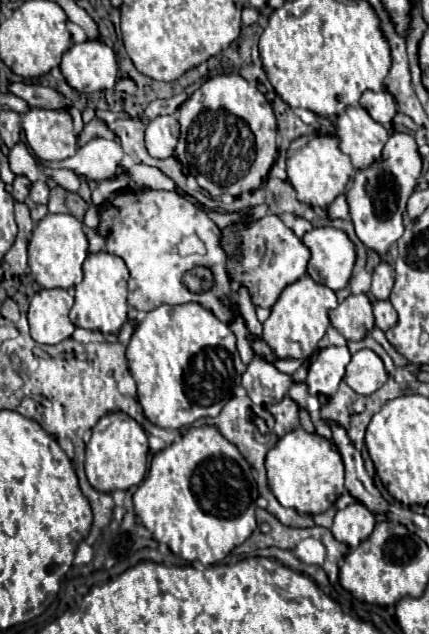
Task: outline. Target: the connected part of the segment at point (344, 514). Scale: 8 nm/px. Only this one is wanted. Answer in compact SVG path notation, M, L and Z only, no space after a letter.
M353 503L341 511L337 511L331 533L337 541L347 543L349 547L357 547L361 541L365 541L377 523L377 517L365 509L361 503Z

